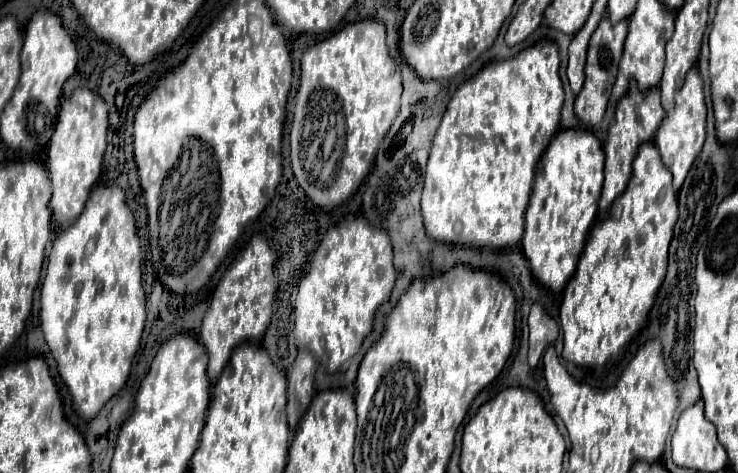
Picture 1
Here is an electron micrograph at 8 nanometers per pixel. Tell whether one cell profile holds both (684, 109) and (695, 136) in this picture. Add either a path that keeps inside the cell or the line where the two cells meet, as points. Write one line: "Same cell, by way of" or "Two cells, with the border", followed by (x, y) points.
Same cell, by way of (683, 135)

